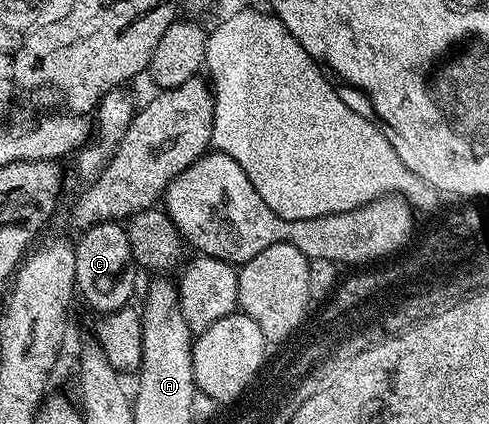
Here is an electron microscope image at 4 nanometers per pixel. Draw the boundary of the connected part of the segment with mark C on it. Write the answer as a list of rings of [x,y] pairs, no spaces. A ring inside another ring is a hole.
[[[106,220],[103,224],[95,224],[92,228],[82,229],[80,240],[74,241],[75,246],[75,286],[78,295],[95,311],[95,314],[116,312],[132,303],[131,295],[135,292],[136,265],[131,259],[131,243],[127,237],[127,229],[122,223]]]

